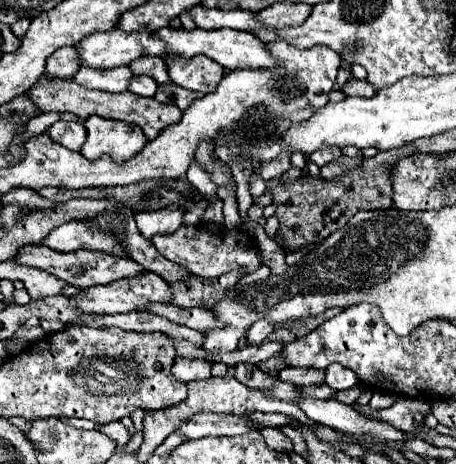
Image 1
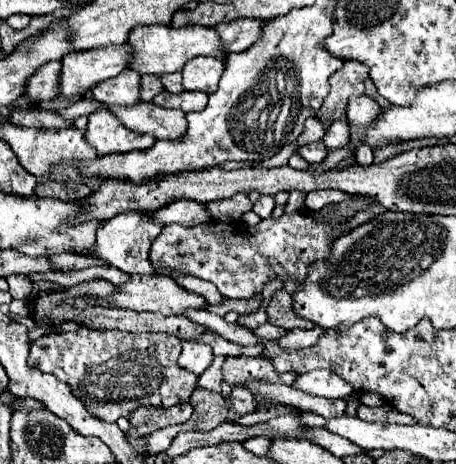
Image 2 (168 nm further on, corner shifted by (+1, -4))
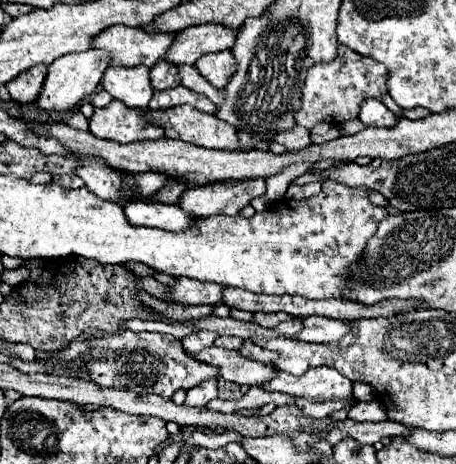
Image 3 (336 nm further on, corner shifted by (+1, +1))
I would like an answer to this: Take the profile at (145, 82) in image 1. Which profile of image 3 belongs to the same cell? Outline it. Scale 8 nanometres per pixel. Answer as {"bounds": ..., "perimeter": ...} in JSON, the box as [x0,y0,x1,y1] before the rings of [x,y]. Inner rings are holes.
{"bounds":[150,61,180,91],"perimeter":[[[168,61],[158,63],[158,67],[152,67],[150,73],[152,73],[152,87],[156,91],[166,91],[170,87],[178,87],[180,85],[178,69],[176,69],[176,65],[172,65]]]}

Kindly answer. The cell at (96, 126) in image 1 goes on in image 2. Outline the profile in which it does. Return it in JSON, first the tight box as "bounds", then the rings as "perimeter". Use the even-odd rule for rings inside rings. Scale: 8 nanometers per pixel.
{"bounds":[84,108,156,156],"perimeter":[[[106,108],[96,110],[88,116],[88,128],[84,136],[86,136],[86,142],[98,152],[98,156],[106,156],[114,152],[148,150],[156,142],[154,136],[128,130]]]}

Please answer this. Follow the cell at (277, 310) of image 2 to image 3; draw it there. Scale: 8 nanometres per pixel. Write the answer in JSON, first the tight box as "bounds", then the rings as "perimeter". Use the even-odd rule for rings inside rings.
{"bounds":[254,313,290,327],"perimeter":[[[254,313],[254,323],[262,325],[262,327],[276,327],[278,323],[290,319],[290,315],[286,313]]]}

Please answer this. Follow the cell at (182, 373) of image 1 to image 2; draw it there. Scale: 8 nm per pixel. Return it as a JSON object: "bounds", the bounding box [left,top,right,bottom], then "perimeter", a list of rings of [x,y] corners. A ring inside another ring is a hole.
{"bounds":[178,342,212,376],"perimeter":[[[184,342],[182,354],[178,358],[180,368],[200,376],[210,364],[212,364],[212,348],[208,344],[198,344],[198,342]]]}

